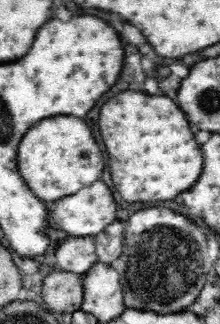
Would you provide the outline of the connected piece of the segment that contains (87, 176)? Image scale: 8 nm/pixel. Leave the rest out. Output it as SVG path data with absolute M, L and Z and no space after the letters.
M51 117L29 129L19 145L19 173L29 189L44 202L73 195L101 179L105 159L89 125L77 117Z

